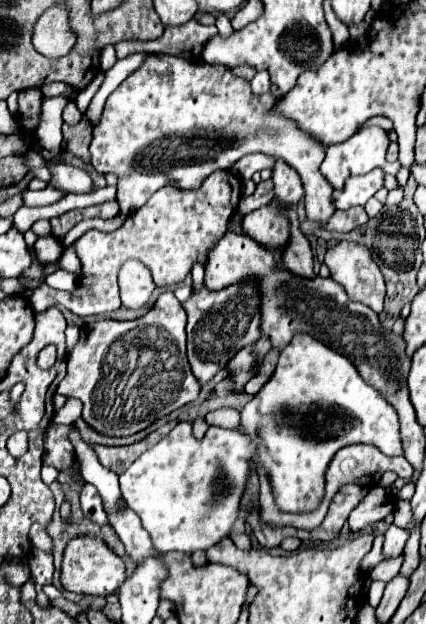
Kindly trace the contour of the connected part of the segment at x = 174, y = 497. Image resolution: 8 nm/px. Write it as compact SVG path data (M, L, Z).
M296 333L292 337L292 341L282 349L280 353L280 361L278 361L278 367L272 375L272 379L260 389L260 393L256 397L252 397L252 401L244 407L242 411L242 429L244 431L232 431L232 429L220 429L220 427L210 427L206 437L204 439L194 439L192 435L192 429L190 429L190 423L178 423L160 443L156 443L152 449L148 449L144 455L140 455L122 475L120 475L120 491L122 491L122 497L126 501L126 505L138 513L140 521L142 521L142 527L148 531L150 539L152 539L152 547L156 553L168 553L168 551L188 551L188 553L194 553L194 551L206 551L210 549L212 545L216 545L222 537L226 537L236 521L236 515L238 515L238 501L242 497L242 491L244 491L244 485L246 485L246 479L248 479L248 473L250 469L256 469L258 467L258 461L254 461L252 457L258 455L260 457L260 465L270 473L270 483L274 487L274 497L280 505L282 511L310 511L310 509L316 509L318 501L322 501L324 497L324 473L326 473L326 465L330 463L330 459L334 457L334 453L340 449L340 447L346 447L346 445L352 445L352 443L368 443L368 445L374 445L378 447L384 455L388 457L394 457L394 455L404 455L404 449L402 449L402 441L400 441L400 425L398 425L398 419L396 419L396 413L394 413L394 407L388 405L388 401L374 389L370 387L366 381L362 381L362 377L358 375L358 371L354 369L354 365L350 361L346 361L346 357L342 357L340 353L336 353L334 349L330 349L328 345L324 345L322 341L318 341L316 337L308 337L306 333Z

